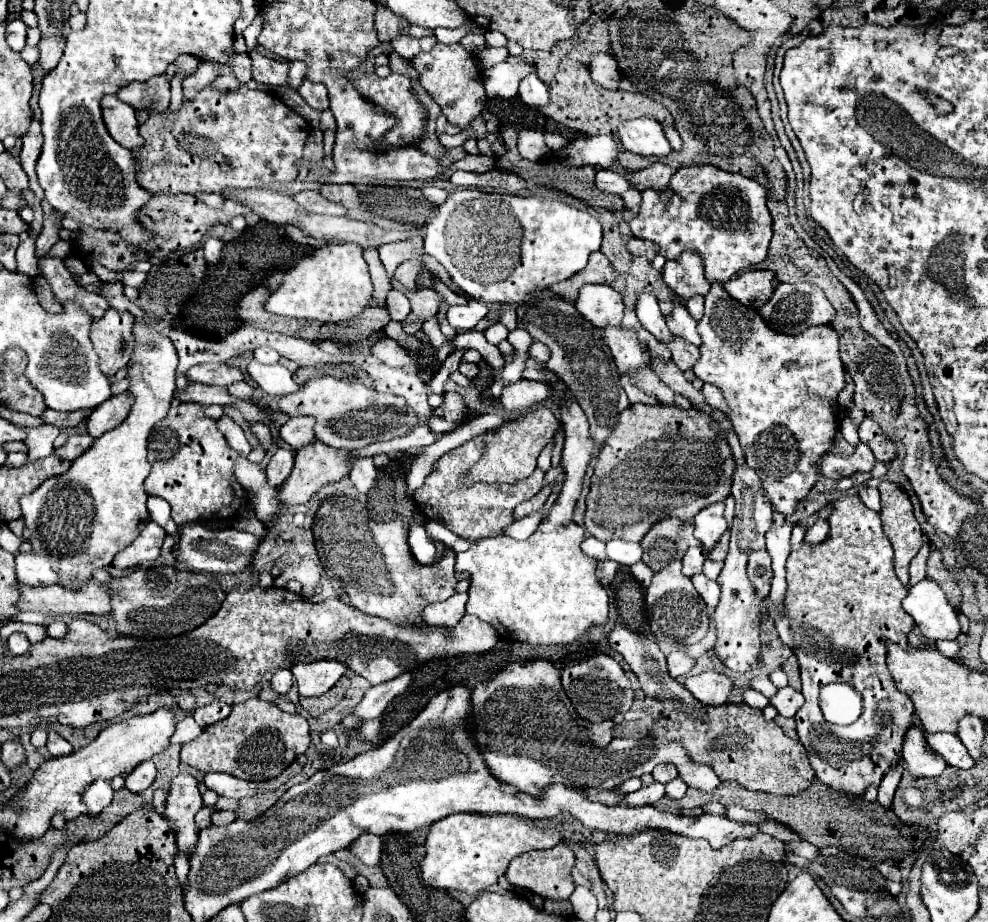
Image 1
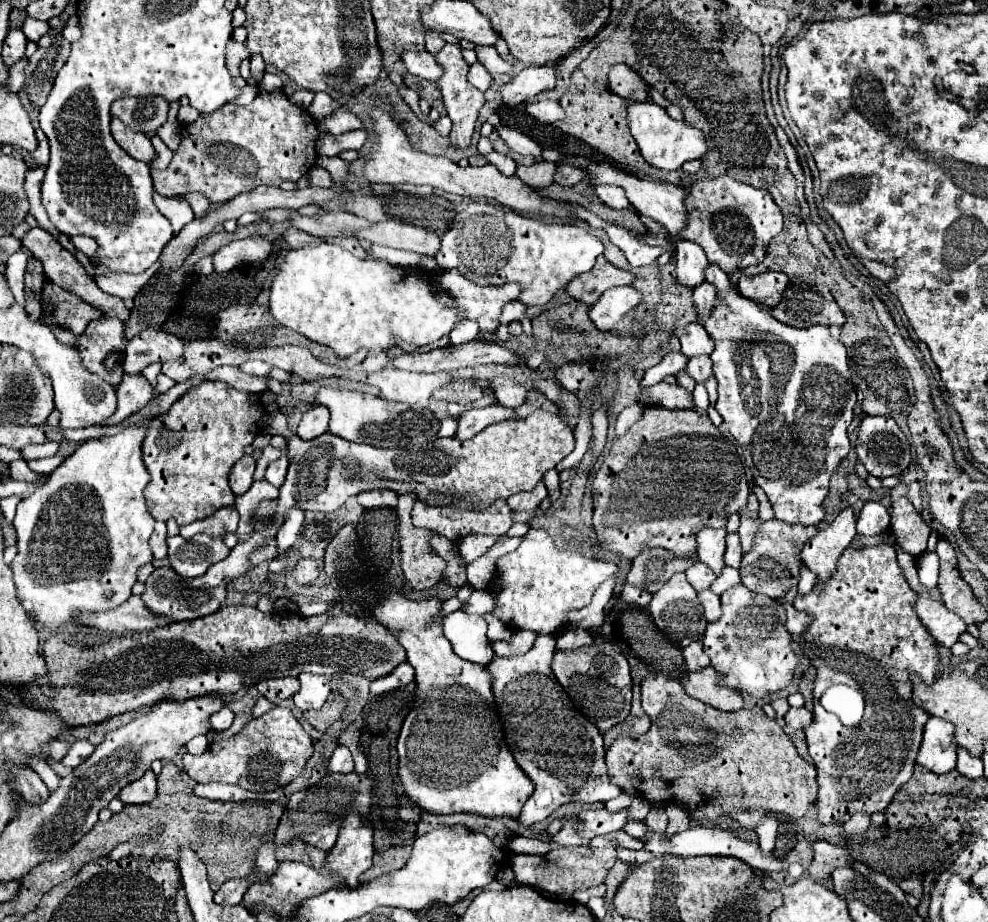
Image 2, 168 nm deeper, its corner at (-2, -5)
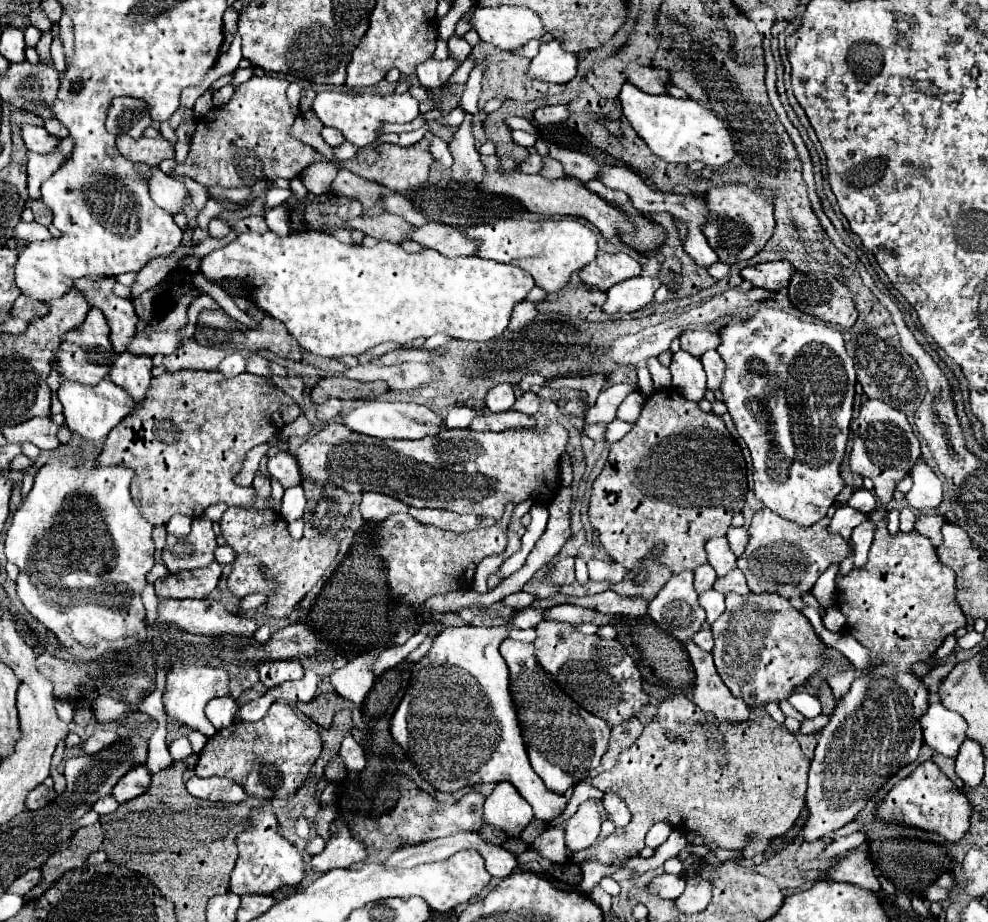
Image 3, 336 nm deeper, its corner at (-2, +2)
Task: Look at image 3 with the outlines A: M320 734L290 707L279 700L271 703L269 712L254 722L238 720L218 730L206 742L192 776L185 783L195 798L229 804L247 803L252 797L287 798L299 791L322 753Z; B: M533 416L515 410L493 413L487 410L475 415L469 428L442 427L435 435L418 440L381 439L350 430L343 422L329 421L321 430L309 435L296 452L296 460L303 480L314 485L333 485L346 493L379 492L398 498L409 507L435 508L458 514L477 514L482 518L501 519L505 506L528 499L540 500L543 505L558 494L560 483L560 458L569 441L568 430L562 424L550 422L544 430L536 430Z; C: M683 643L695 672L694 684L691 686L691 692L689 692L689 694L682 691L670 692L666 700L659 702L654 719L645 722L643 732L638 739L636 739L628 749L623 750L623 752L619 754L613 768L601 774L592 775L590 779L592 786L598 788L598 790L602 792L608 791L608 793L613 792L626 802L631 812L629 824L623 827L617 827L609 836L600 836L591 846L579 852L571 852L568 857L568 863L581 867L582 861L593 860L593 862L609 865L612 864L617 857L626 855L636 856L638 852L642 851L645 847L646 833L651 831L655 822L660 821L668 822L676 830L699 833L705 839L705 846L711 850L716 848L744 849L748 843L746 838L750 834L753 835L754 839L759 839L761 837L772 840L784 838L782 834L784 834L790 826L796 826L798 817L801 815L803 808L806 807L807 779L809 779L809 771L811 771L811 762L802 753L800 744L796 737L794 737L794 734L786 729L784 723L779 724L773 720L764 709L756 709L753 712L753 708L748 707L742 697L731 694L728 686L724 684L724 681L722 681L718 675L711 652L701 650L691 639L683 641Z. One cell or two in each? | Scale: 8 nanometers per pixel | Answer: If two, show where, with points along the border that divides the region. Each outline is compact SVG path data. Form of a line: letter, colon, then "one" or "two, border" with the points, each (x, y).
A: two, border (195, 776), (217, 775), (229, 778), (239, 784), (250, 795)
B: two, border (534, 427), (502, 429), (500, 431), (489, 429), (472, 430), (468, 428)
C: two, border (688, 694), (696, 705), (722, 720), (742, 721), (750, 716), (752, 711)

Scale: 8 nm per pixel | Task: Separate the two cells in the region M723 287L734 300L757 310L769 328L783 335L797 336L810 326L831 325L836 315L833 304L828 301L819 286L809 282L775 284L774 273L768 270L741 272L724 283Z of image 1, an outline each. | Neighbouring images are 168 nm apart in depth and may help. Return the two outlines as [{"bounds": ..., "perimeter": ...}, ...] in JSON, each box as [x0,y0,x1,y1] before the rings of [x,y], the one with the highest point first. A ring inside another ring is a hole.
[{"bounds":[723,270,775,310],"perimeter":[[[750,270],[731,278],[723,287],[727,294],[743,306],[758,310],[772,297],[775,277],[768,270]]]},{"bounds":[757,282,836,336],"perimeter":[[[809,282],[776,283],[770,300],[757,311],[769,328],[788,336],[797,336],[810,326],[831,325],[836,315],[823,290]]]}]

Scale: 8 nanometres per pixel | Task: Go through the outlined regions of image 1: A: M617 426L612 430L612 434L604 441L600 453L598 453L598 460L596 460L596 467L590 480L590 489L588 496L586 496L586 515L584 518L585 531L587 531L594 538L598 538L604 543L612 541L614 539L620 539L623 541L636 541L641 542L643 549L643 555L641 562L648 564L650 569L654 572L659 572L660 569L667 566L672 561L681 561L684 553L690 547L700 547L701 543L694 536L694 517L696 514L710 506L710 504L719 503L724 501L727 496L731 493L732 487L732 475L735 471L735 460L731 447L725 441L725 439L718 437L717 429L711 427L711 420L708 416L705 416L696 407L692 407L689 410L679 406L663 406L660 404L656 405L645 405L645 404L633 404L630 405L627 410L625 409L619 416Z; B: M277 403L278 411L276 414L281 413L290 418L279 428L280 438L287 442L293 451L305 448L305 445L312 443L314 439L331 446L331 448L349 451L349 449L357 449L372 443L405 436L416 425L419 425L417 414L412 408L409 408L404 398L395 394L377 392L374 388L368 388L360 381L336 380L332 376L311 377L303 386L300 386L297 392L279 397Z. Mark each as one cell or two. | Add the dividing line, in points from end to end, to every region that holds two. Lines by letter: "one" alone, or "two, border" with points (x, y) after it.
A: two, border (692, 523), (684, 521), (679, 517), (666, 516), (657, 520), (642, 536), (641, 541)
B: two, border (290, 418), (298, 415), (309, 415), (314, 420), (312, 429), (315, 438)

